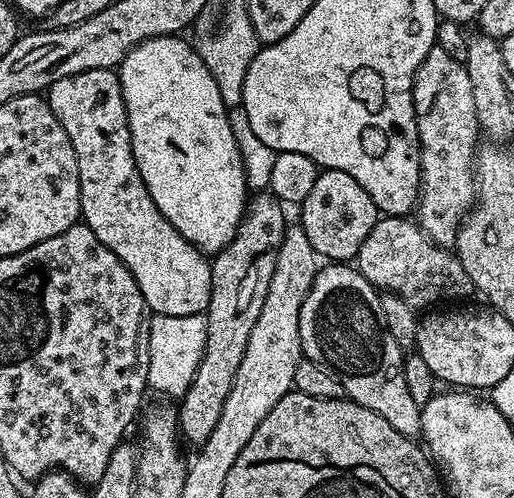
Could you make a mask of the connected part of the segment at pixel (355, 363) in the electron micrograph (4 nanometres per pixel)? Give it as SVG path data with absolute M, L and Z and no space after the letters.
M329 261L318 270L311 285L311 293L307 293L303 309L299 309L299 337L304 358L329 368L341 380L348 398L367 409L375 409L375 413L379 413L379 417L385 418L395 429L399 429L399 433L410 437L420 436L421 407L412 399L411 393L407 393L407 381L403 381L403 352L399 345L395 345L395 337L391 337L383 321L381 295L367 281L367 277L357 272L356 266Z

